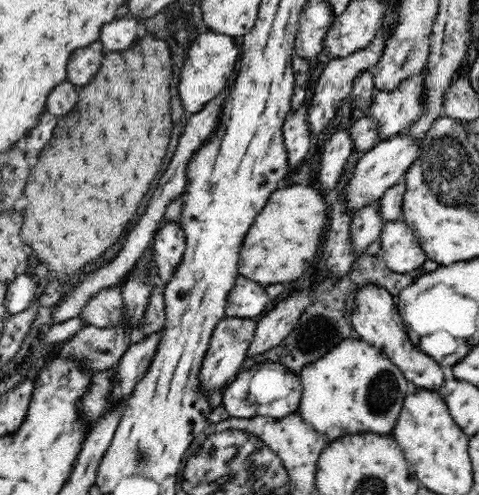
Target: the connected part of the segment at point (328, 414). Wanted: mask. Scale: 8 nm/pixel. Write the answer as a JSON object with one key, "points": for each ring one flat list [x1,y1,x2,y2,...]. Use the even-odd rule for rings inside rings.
{"points":[[346,339,324,359,304,367,300,383,304,391,298,413,328,439,354,433,390,433,406,395,413,390,403,371,384,357,382,350,360,339]]}

